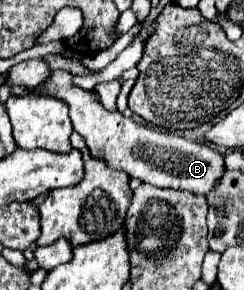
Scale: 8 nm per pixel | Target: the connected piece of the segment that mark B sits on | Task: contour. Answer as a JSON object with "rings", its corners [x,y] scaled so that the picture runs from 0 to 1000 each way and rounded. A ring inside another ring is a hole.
{"rings":[[[217,241],[176,290],[119,310],[275,352],[299,441],[348,476],[373,538],[430,552],[455,579],[520,593],[537,614],[570,614],[578,628],[643,648],[766,655],[832,676],[848,676],[848,662],[865,662],[865,648],[881,648],[881,634],[898,634],[898,621],[914,614],[922,552],[906,524],[857,510],[848,497],[783,490],[742,469],[561,428],[553,414],[504,400],[488,379],[455,386],[422,372],[389,310],[307,297],[299,255],[283,255],[275,241]]]}

